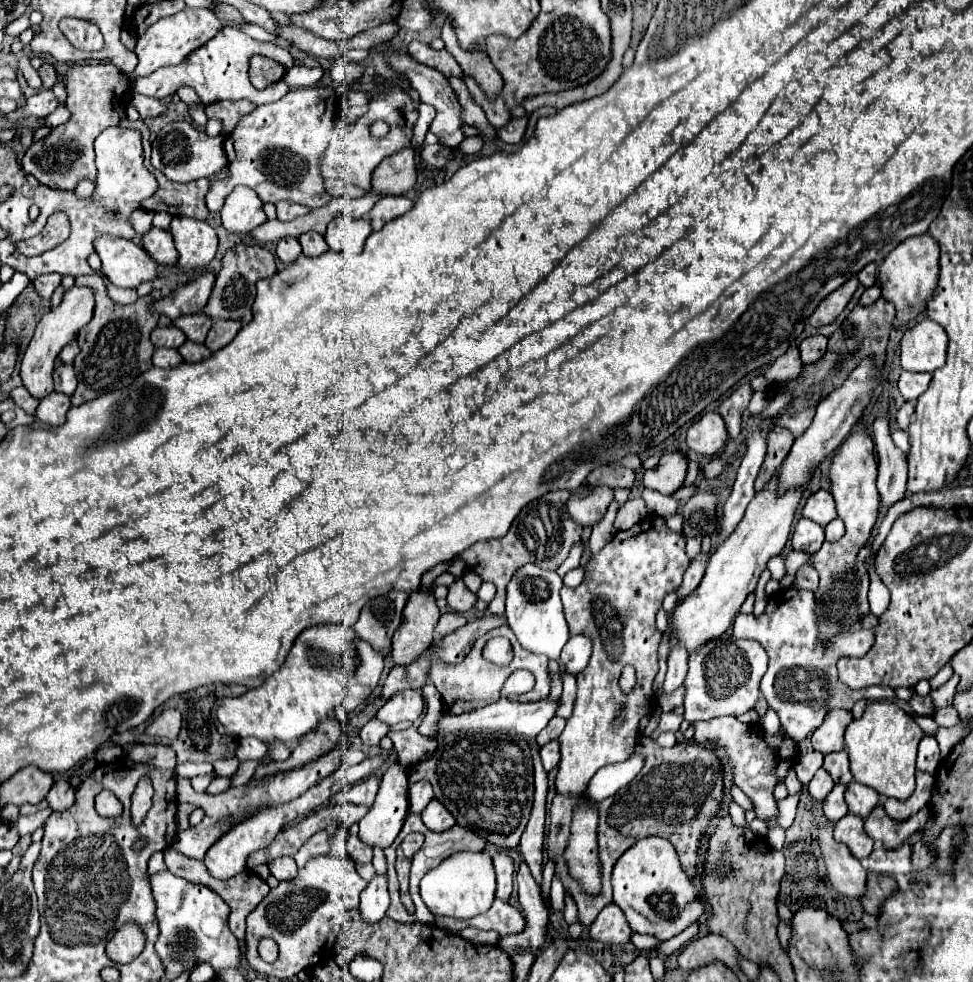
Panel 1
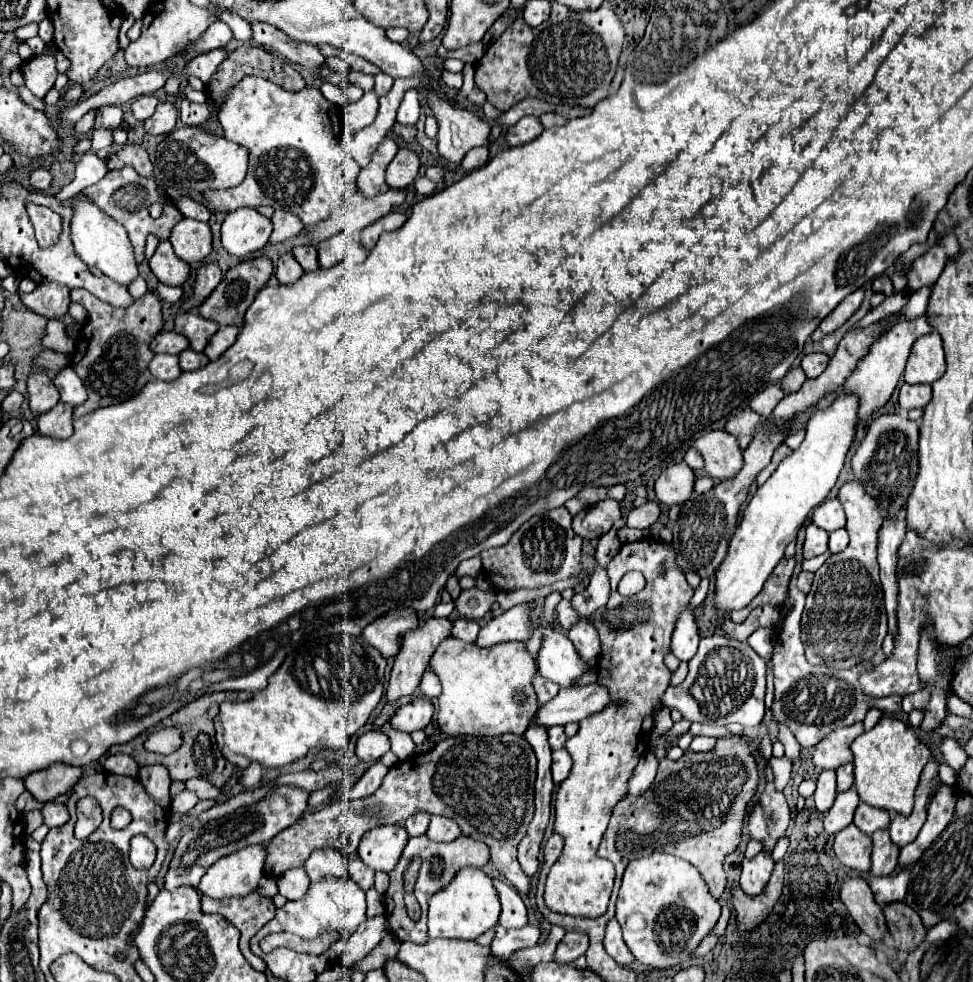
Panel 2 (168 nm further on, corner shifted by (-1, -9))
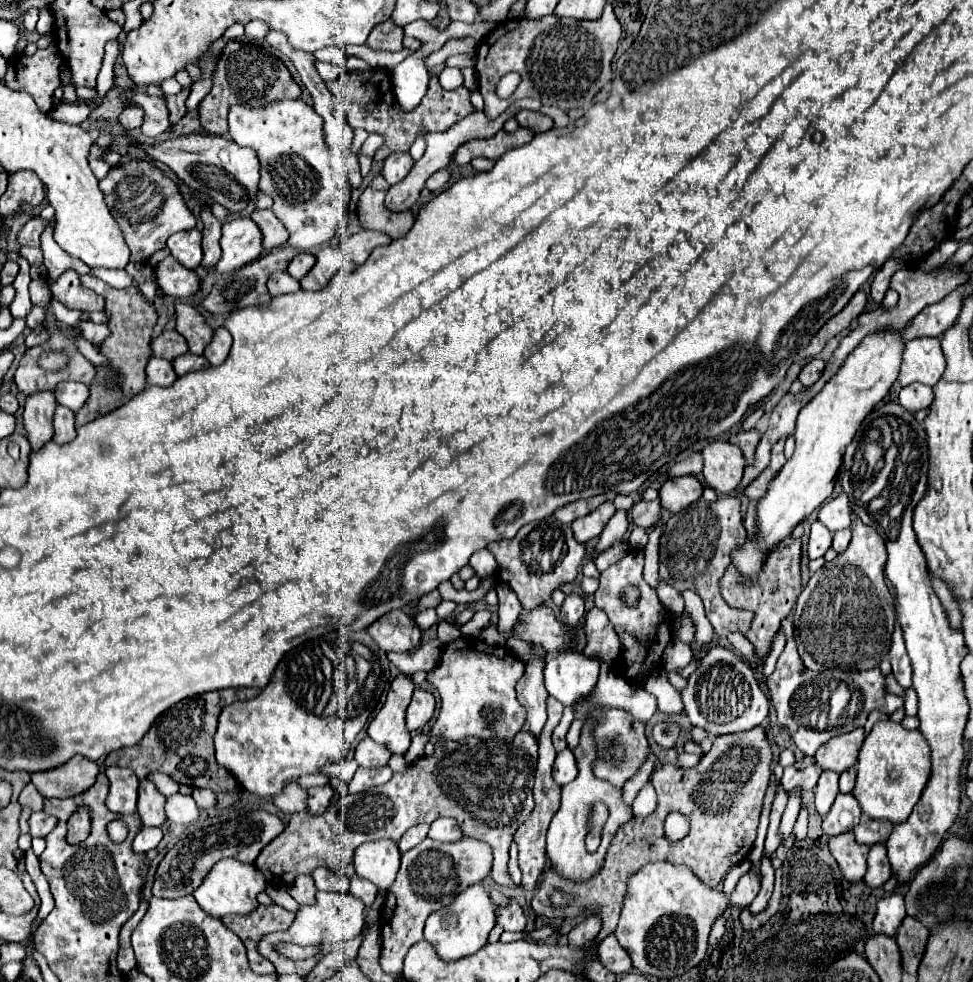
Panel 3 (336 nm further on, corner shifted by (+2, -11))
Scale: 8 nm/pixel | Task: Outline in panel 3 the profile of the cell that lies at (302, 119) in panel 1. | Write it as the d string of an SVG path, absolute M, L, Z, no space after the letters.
M280 100L262 108L232 106L228 114L230 136L240 146L250 146L258 152L262 166L260 192L274 198L272 212L290 232L288 244L310 252L330 242L338 230L334 214L336 182L330 166L330 152L322 136L322 118L304 100Z

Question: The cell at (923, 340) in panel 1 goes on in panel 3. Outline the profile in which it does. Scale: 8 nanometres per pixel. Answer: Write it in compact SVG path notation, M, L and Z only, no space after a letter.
M914 338L906 342L902 356L900 380L938 380L946 368L946 360L938 338Z

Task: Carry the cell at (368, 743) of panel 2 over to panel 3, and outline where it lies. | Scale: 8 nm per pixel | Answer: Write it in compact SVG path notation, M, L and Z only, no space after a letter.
M364 738L356 746L356 754L354 754L354 758L358 760L358 764L362 768L380 768L380 766L386 766L390 756L392 754L384 746L376 744L372 738Z

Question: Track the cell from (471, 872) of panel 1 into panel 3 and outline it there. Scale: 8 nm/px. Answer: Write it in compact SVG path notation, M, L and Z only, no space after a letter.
M476 884L476 886L470 886L464 894L456 896L452 906L428 916L428 922L424 928L424 938L434 946L436 954L442 960L454 962L454 960L460 960L464 956L478 952L488 942L488 934L494 928L494 924L496 924L494 906L492 906L486 890L480 884Z

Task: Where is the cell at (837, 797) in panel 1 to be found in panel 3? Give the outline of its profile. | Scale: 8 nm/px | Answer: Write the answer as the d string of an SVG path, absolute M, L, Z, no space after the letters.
M838 794L836 802L832 804L832 810L824 818L824 832L828 836L838 836L844 832L850 832L862 818L860 804L852 794Z

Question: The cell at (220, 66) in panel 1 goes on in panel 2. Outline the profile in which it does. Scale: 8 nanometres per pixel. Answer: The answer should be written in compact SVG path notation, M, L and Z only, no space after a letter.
M155 94L139 96L137 100L133 100L133 106L131 106L133 116L135 116L137 120L147 120L147 118L149 118L149 116L155 112L157 104L159 104L159 98L157 98Z

